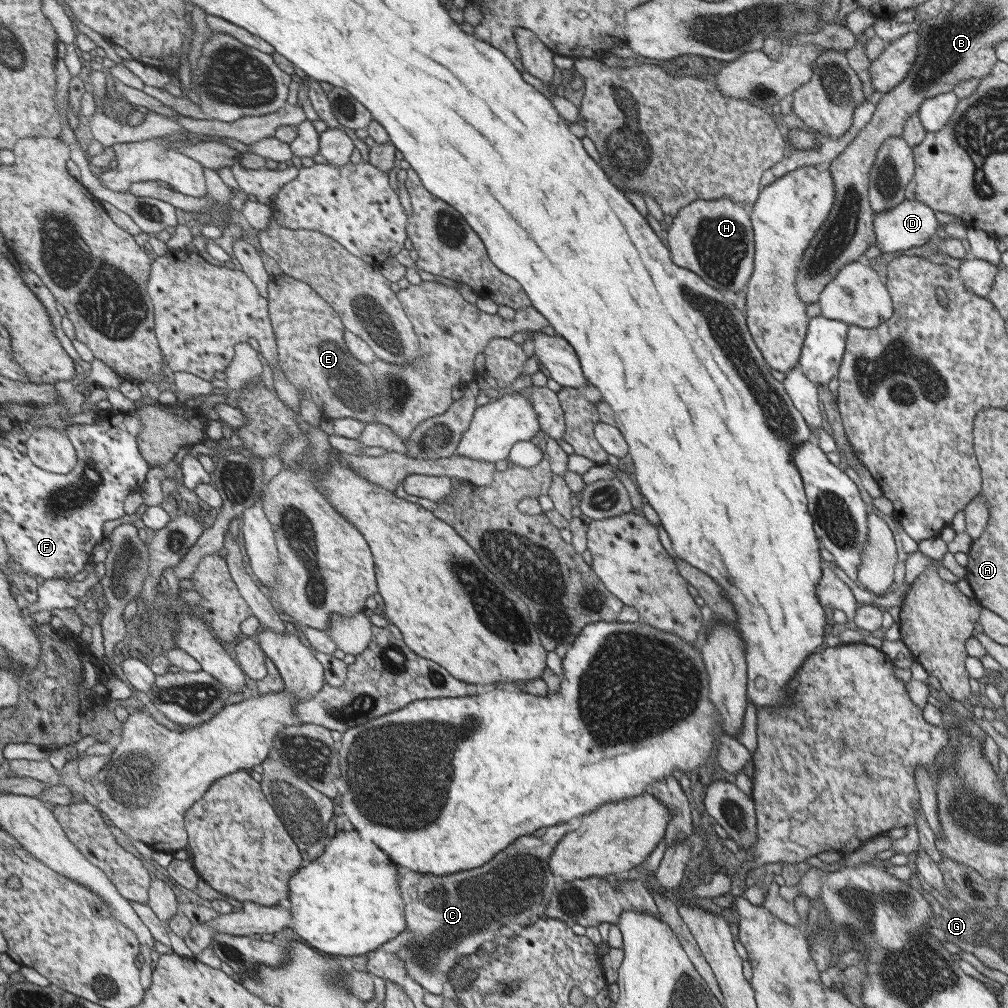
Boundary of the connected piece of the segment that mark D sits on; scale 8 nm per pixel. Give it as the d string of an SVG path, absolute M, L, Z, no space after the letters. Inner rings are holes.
M903 199L886 212L875 214L877 242L881 252L901 252L931 240L937 228L934 211L917 199Z

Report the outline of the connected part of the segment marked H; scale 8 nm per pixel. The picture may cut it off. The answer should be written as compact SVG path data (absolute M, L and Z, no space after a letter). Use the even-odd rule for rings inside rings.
M730 197L695 199L683 206L671 224L664 226L665 236L677 266L693 271L703 282L719 291L743 289L753 274L756 242L749 220L750 206L733 202Z

